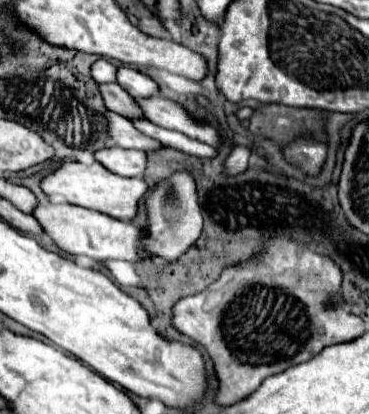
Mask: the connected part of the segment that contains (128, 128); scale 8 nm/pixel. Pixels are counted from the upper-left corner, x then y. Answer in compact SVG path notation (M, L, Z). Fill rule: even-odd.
M107 111L105 119L109 123L109 137L115 141L117 147L121 149L141 149L141 151L155 151L161 147L159 141L139 133L133 123L117 113Z

